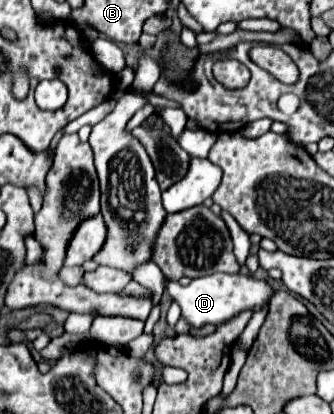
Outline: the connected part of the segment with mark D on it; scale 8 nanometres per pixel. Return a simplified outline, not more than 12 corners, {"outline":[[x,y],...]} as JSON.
{"outline":[[216,272],[165,290],[192,328],[268,306],[276,290],[252,274]]}

